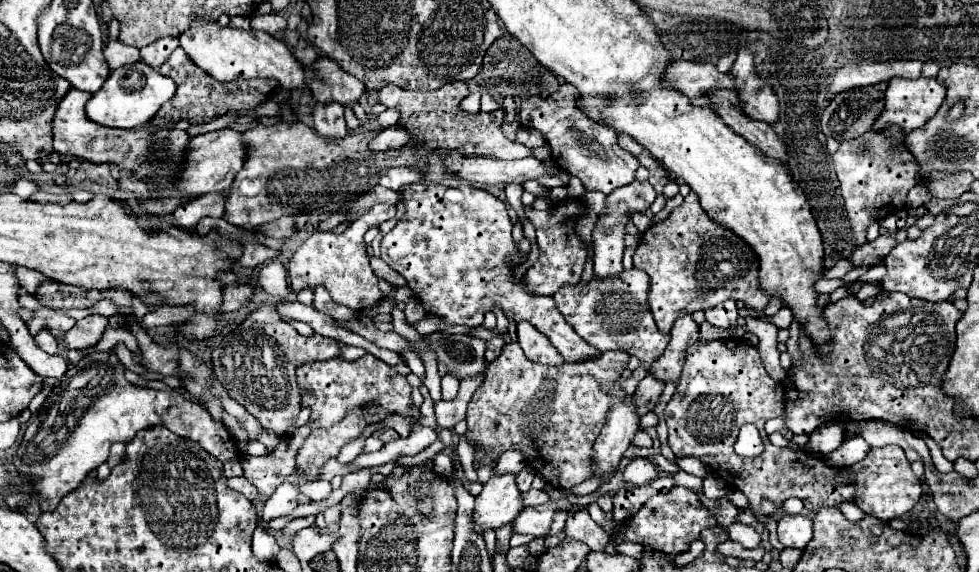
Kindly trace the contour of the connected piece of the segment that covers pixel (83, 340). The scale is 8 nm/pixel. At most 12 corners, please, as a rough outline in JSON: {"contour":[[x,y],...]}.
{"contour":[[86,316],[66,332],[74,350],[94,346],[108,328],[106,316]]}

